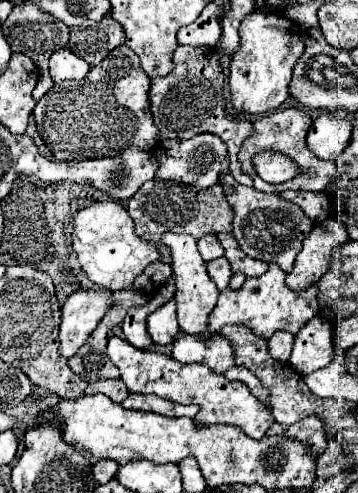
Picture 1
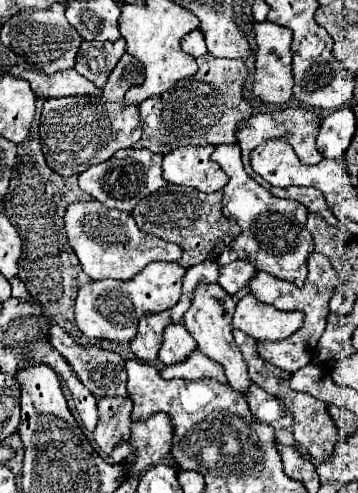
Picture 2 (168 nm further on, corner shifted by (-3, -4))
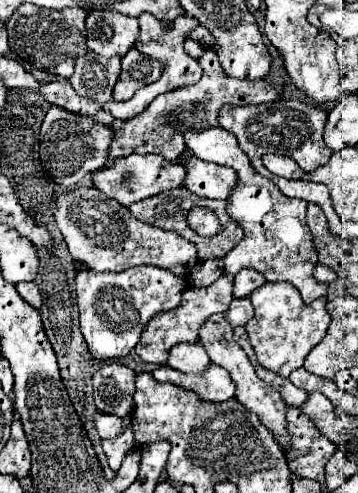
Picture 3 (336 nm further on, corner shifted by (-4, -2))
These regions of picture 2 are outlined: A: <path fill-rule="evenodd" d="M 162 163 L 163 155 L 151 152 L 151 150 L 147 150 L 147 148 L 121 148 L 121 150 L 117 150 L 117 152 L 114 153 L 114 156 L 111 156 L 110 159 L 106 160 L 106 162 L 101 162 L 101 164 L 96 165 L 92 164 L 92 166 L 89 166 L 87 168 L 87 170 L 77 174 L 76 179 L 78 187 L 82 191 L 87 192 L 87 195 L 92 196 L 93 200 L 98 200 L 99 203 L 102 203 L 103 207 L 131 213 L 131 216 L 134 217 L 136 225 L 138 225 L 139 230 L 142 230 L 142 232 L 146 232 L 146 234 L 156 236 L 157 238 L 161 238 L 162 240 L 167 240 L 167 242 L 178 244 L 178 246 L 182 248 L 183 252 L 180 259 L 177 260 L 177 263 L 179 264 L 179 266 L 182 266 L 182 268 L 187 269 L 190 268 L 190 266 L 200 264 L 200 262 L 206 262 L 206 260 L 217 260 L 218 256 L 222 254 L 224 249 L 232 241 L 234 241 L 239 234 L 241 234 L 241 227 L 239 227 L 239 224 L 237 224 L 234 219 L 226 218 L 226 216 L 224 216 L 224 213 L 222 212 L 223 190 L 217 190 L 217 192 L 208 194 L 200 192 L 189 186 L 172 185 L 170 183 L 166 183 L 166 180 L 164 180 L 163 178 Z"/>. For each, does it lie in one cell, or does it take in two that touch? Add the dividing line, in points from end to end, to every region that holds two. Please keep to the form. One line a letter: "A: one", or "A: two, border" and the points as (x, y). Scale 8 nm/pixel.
A: two, border (167, 184), (144, 195), (135, 204), (131, 213)

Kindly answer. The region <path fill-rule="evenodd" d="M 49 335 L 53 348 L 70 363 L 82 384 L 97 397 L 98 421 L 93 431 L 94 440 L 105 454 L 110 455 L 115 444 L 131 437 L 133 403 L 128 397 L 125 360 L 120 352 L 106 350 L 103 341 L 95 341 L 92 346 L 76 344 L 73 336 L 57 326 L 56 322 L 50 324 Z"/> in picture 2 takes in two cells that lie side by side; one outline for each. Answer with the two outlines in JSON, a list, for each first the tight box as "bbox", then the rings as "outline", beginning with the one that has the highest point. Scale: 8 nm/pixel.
[{"bbox":[49,322,128,398],"outline":[[[56,322],[50,324],[49,329],[50,341],[60,355],[70,363],[72,370],[76,372],[82,384],[90,390],[94,397],[102,398],[103,396],[128,396],[127,391],[127,372],[125,368],[125,360],[123,360],[120,352],[106,350],[103,341],[95,341],[92,346],[83,346],[76,344],[73,336],[68,334]]]},{"bbox":[94,396,133,455],"outline":[[[128,396],[97,398],[98,421],[94,440],[105,454],[110,455],[115,444],[131,437],[133,403]]]}]

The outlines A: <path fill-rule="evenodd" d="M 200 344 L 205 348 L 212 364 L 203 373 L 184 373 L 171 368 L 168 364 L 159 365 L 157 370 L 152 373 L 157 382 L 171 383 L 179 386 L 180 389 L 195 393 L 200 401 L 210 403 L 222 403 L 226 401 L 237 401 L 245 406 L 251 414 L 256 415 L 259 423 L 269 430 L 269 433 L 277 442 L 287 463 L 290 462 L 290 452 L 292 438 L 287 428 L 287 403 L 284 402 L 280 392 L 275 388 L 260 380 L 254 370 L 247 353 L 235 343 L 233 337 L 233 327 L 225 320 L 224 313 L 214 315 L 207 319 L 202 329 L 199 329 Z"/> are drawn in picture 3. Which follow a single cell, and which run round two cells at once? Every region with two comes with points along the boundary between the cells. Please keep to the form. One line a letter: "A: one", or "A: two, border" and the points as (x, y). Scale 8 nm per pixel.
A: two, border (212, 363), (222, 367), (229, 374), (235, 384), (236, 398)

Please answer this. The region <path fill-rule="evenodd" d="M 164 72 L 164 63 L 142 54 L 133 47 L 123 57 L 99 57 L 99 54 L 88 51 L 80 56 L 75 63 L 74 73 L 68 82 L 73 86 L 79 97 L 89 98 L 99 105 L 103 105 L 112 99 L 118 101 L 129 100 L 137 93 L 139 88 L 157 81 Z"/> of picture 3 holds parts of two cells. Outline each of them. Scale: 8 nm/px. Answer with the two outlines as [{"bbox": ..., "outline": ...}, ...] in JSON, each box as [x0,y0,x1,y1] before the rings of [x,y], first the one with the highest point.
[{"bbox":[112,47,164,101],"outline":[[[135,47],[122,57],[121,63],[121,73],[112,94],[112,99],[118,101],[129,100],[139,88],[157,81],[164,72],[164,63],[142,54]]]},{"bbox":[68,51,122,105],"outline":[[[88,51],[76,61],[68,82],[79,97],[103,105],[112,100],[114,86],[121,73],[121,60],[122,57],[99,57],[99,54]]]}]

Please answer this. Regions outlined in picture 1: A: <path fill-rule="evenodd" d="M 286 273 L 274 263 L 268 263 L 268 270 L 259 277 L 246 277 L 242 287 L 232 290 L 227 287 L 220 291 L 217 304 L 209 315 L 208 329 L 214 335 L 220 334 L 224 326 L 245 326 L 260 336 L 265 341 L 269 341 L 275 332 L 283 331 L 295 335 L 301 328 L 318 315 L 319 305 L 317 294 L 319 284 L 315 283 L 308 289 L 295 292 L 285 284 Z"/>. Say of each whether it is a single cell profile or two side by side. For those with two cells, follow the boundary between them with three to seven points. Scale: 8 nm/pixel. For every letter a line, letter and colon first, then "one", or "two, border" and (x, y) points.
A: one

